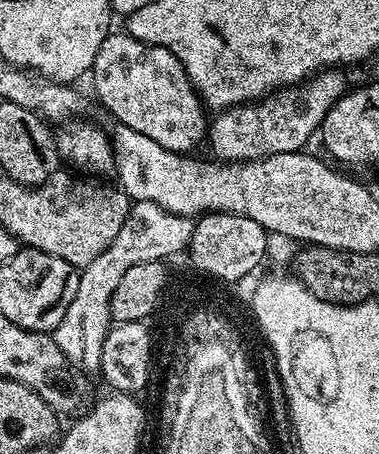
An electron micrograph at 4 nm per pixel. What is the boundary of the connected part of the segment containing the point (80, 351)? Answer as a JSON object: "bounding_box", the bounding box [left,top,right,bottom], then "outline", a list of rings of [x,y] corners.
{"bounding_box":[52,203,194,372],"outline":[[[133,203],[129,209],[127,221],[123,221],[123,229],[119,229],[119,237],[84,267],[79,274],[79,289],[75,289],[75,297],[71,305],[67,305],[67,313],[63,313],[63,321],[53,330],[52,337],[59,349],[69,358],[70,363],[82,372],[100,372],[103,357],[103,341],[111,326],[109,299],[115,293],[119,281],[123,281],[123,273],[131,269],[131,265],[139,265],[143,261],[168,260],[168,255],[177,255],[186,250],[193,236],[194,220],[187,215],[172,215],[154,203]]]}

